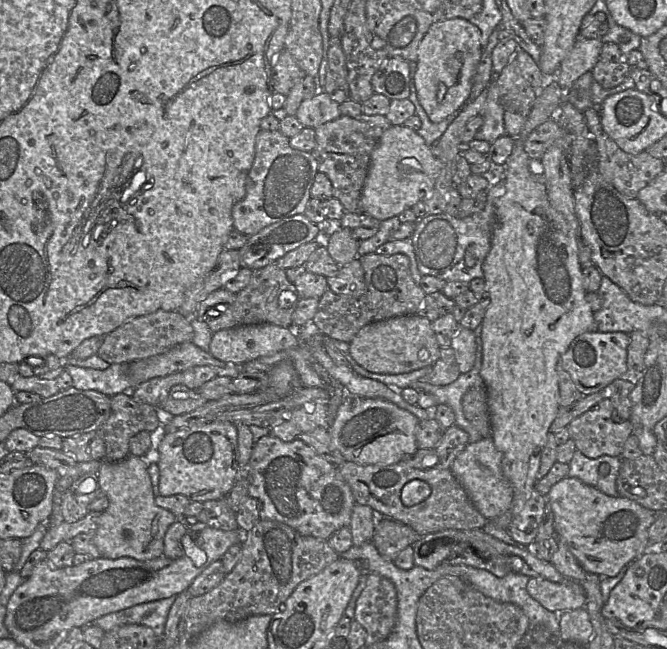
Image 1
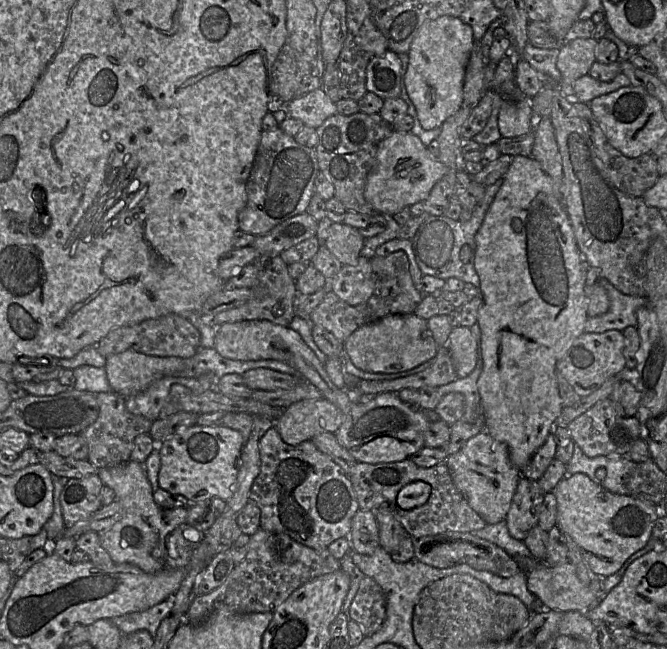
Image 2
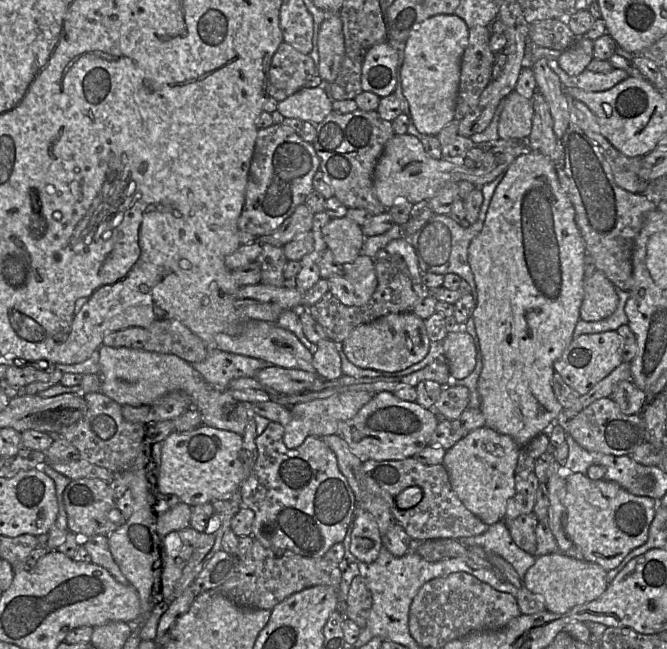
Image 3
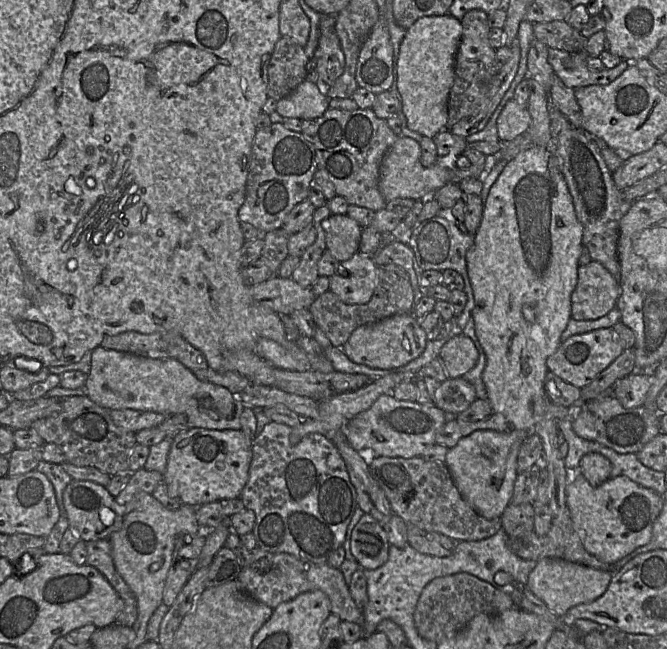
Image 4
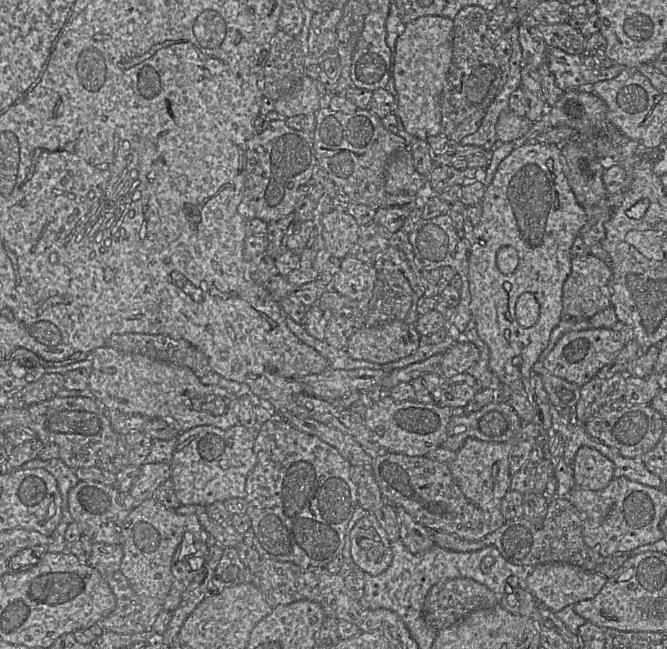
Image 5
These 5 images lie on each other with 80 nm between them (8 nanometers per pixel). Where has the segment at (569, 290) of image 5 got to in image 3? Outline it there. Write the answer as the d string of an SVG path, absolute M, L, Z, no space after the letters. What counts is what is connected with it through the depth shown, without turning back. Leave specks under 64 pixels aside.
M600 270L584 279L584 297L580 307L580 319L586 322L609 317L617 308L617 288Z

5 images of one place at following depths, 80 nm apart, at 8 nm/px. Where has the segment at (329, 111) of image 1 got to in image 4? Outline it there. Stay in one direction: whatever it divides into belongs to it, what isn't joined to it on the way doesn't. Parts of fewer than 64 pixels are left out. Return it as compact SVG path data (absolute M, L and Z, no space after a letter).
M304 80L288 96L277 101L278 114L301 120L320 118L329 108L329 98L320 92L316 83Z

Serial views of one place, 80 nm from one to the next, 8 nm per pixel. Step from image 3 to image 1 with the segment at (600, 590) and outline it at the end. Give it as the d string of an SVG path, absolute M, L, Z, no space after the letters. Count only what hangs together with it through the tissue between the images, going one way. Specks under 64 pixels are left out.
M530 578L526 590L545 609L558 615L583 608L586 604L584 590L575 591L569 582L555 583L542 578Z

